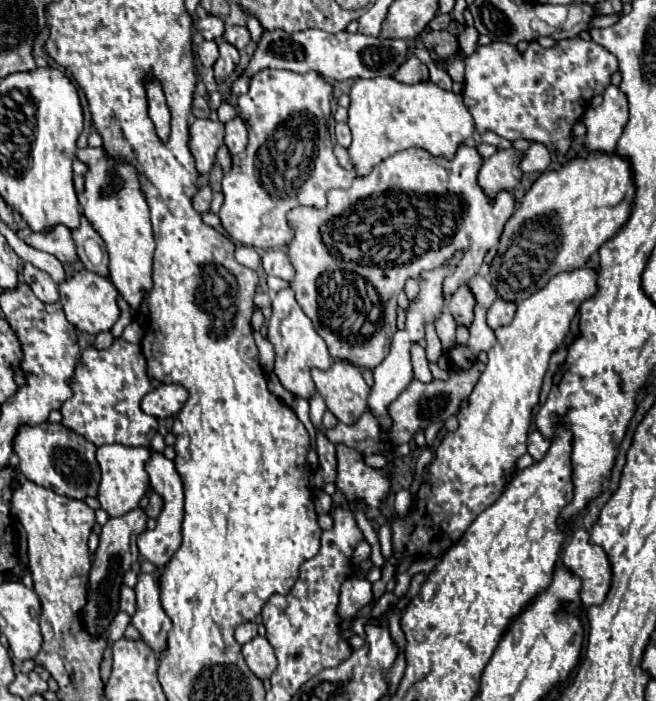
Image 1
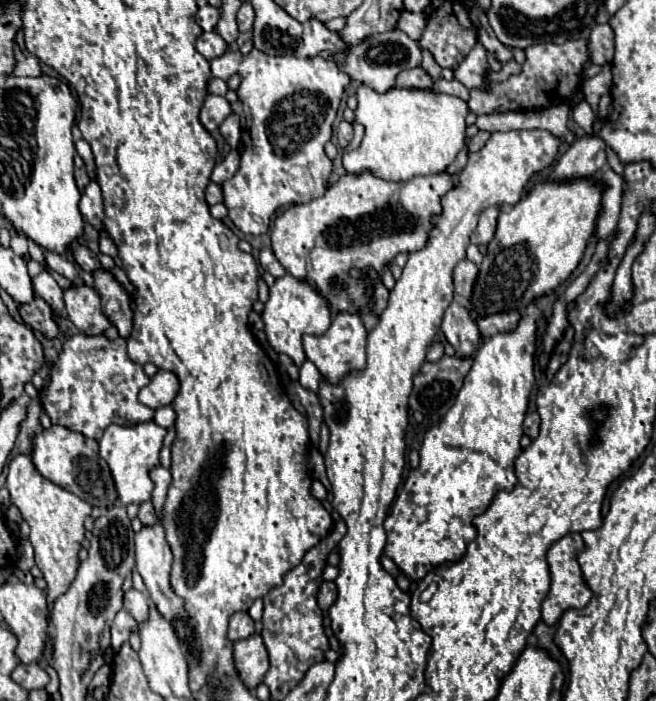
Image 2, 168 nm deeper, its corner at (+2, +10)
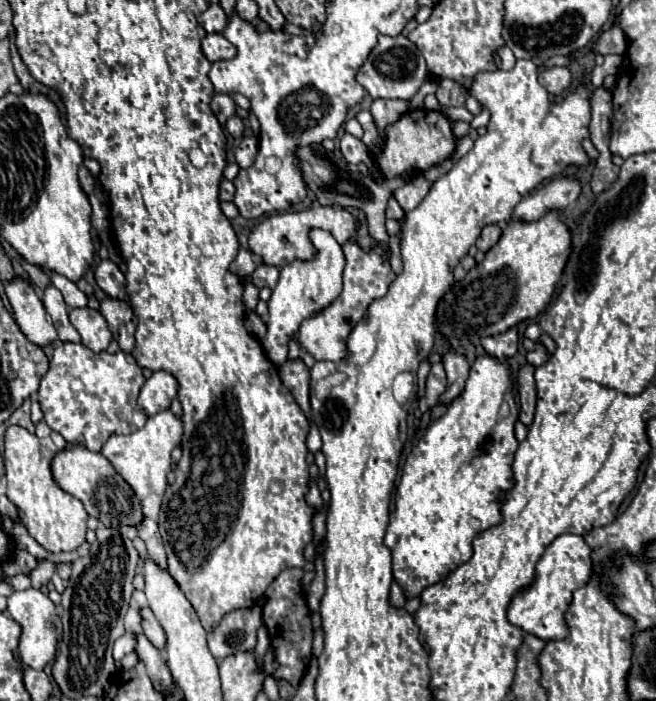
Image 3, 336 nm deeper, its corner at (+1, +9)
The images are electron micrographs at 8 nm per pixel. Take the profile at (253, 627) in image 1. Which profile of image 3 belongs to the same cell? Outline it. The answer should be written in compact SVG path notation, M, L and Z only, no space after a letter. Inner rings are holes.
M257 605L227 613L219 627L207 635L213 657L223 659L239 651L255 649L255 633L261 625L261 607Z

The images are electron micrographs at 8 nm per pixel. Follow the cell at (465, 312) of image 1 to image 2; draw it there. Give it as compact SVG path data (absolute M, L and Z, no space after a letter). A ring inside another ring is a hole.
M452 302L450 308L444 312L442 332L448 344L454 346L456 358L470 358L476 352L480 342L478 326L474 320L470 320L470 314L458 302Z

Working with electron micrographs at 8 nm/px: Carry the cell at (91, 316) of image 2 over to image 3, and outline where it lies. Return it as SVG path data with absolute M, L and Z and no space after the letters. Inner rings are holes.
M89 307L71 309L69 319L71 319L73 327L79 331L83 345L87 345L95 353L107 349L113 335L107 327L107 321L103 319L103 315L99 311L89 309Z

